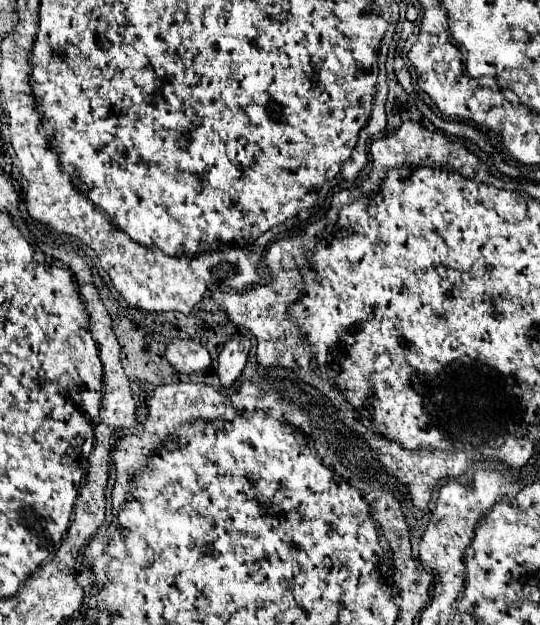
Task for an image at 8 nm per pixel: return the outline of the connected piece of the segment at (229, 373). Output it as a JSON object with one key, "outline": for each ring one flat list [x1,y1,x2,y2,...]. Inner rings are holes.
{"outline":[[236,335,224,345,218,357,218,377,222,387,230,387,242,375,242,369,246,367,248,361,248,353,250,353,248,337]]}

